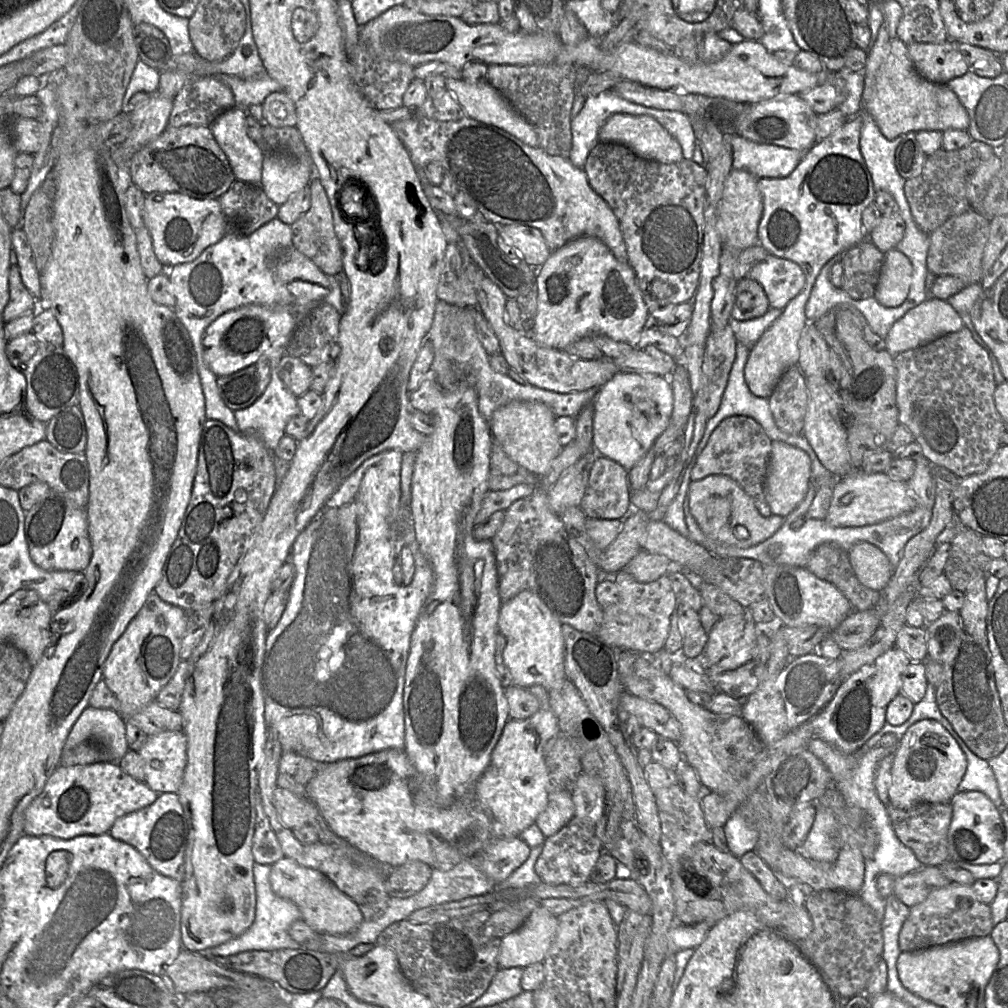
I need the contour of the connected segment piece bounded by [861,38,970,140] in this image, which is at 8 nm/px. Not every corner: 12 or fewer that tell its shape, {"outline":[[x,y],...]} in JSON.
{"outline":[[891,40],[861,111],[889,140],[966,130],[946,85],[923,78]]}

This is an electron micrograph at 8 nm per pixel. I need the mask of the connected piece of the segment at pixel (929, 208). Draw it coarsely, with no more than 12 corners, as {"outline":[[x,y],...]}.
{"outline":[[973,140],[927,156],[904,185],[911,214],[931,234],[972,209],[967,180],[997,154]]}

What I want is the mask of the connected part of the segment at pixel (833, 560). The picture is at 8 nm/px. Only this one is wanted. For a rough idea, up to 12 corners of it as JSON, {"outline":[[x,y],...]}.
{"outline":[[819,545],[805,566],[833,583],[854,610],[874,609],[881,592],[864,586],[849,552]]}

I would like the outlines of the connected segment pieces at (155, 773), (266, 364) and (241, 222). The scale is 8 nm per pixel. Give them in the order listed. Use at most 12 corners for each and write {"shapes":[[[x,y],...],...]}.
{"shapes":[[[183,731],[148,738],[138,751],[144,783],[176,793],[187,763]],[[265,357],[217,378],[233,411],[254,403],[271,377]],[[236,180],[219,198],[227,235],[277,217],[261,186]]]}

